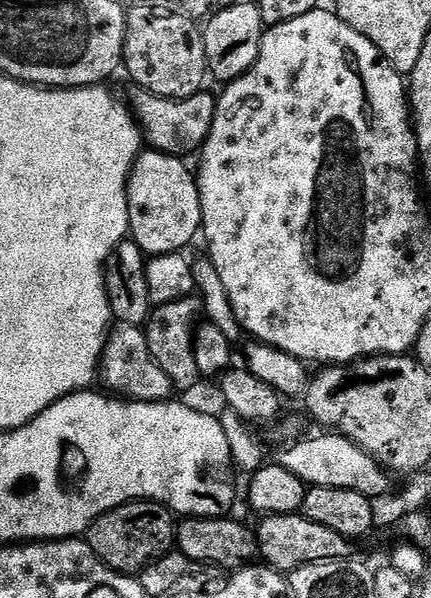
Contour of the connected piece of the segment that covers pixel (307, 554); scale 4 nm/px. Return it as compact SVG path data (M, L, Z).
M302 514L291 516L264 516L261 524L254 528L259 555L267 567L275 568L281 574L290 574L307 564L326 562L327 560L346 560L353 555L353 541L338 534L338 530L330 530L327 526L318 526L318 522L310 522Z

